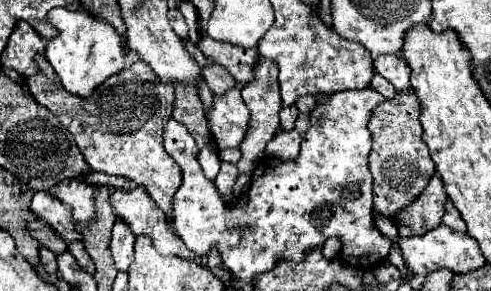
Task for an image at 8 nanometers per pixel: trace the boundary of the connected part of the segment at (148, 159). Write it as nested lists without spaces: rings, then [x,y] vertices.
[[[36,55],[39,71],[26,79],[30,95],[44,107],[48,107],[60,123],[74,135],[74,141],[84,155],[86,163],[94,171],[106,175],[120,175],[142,185],[160,209],[172,213],[172,197],[180,187],[182,175],[174,159],[168,157],[162,145],[162,125],[172,117],[174,89],[162,85],[158,77],[118,77],[112,75],[100,85],[90,99],[66,93],[48,59]]]

